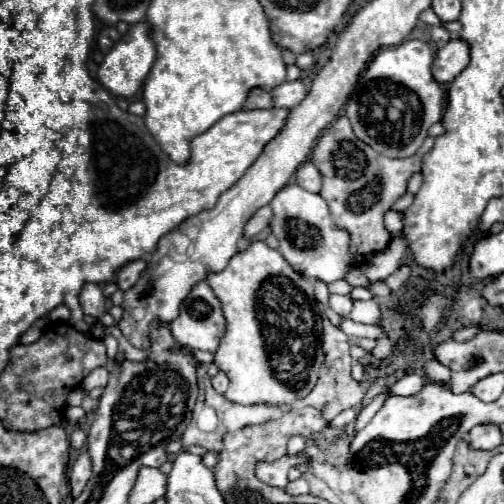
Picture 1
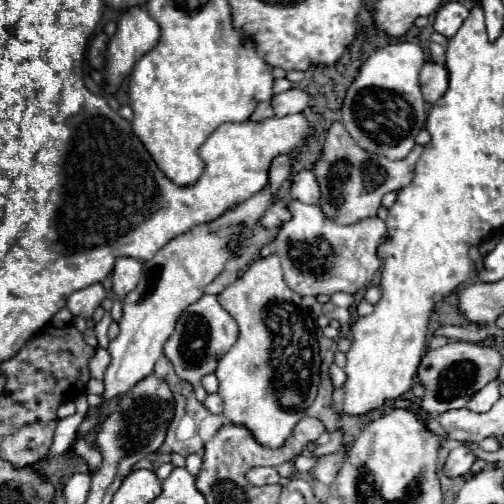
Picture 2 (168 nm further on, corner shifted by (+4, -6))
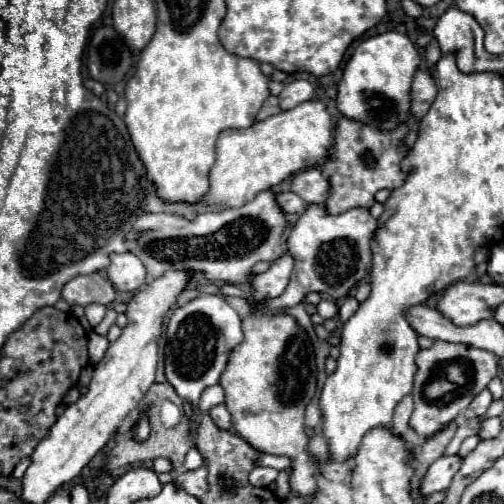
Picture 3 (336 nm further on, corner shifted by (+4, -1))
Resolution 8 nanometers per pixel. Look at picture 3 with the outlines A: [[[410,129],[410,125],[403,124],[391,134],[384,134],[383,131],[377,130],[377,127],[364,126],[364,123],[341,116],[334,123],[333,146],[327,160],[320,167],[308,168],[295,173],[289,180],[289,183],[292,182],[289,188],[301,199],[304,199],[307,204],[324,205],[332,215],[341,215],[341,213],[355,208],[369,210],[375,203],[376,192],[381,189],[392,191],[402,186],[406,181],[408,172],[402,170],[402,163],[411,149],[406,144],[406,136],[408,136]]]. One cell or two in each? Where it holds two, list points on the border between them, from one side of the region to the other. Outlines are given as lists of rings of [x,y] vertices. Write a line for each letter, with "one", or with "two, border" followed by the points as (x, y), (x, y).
A: two, border (320, 167), (321, 174), (328, 182), (328, 192), (324, 204)

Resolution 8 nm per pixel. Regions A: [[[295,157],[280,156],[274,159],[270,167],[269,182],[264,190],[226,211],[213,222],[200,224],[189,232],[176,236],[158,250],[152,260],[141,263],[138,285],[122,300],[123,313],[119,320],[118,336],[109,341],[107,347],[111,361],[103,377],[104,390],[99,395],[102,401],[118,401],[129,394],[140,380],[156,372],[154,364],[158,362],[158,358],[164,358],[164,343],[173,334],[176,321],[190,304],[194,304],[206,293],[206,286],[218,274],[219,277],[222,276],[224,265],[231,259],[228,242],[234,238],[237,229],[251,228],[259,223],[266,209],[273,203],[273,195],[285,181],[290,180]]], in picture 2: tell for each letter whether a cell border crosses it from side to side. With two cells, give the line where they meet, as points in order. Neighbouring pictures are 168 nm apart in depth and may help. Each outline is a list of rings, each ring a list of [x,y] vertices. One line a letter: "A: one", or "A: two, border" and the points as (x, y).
A: one

